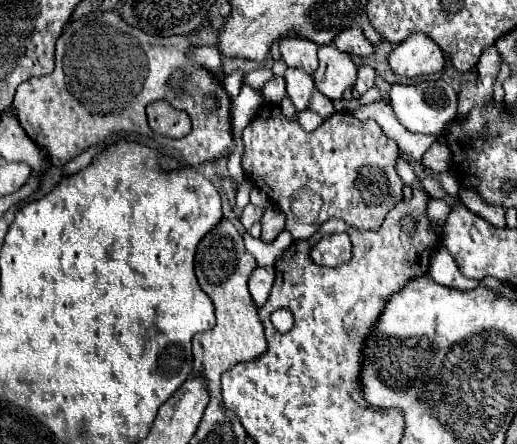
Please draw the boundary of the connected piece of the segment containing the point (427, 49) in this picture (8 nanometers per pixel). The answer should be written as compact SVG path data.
M418 32L394 46L388 62L400 76L420 76L440 72L446 64L446 56L430 36Z

